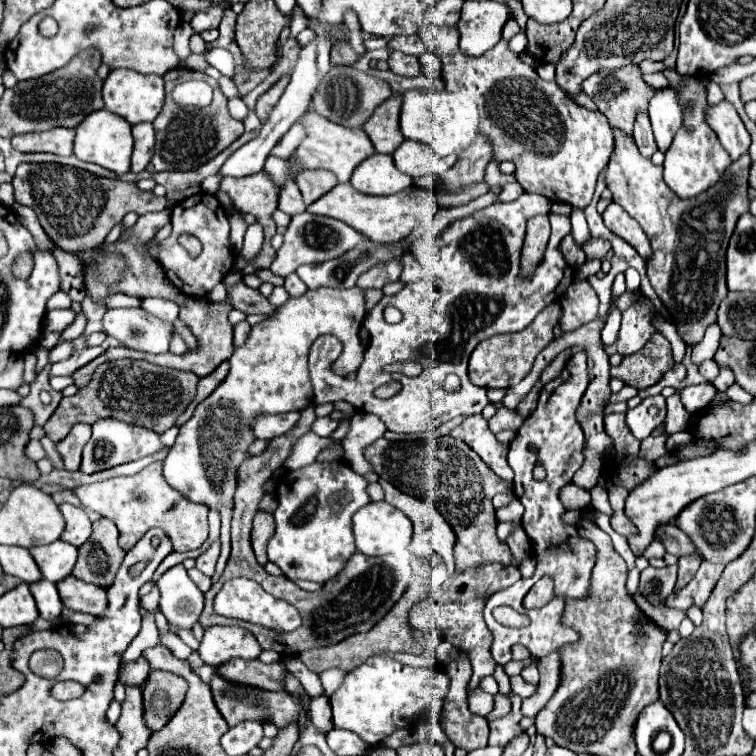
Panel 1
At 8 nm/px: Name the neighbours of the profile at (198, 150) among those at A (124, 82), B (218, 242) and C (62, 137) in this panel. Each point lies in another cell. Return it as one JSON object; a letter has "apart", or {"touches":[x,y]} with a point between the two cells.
{"A":{"touches":[164,99]},"B":"apart","C":"apart"}

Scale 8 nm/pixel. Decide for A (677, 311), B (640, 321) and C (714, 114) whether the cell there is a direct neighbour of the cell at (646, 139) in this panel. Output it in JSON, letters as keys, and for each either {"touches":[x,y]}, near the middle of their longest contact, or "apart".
{"A":{"touches":[638,149]},"B":"apart","C":"apart"}

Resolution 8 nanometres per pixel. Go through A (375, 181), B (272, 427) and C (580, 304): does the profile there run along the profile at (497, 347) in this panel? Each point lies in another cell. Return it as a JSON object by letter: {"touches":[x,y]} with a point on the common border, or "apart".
{"A":"apart","B":"apart","C":{"touches":[561,310]}}

